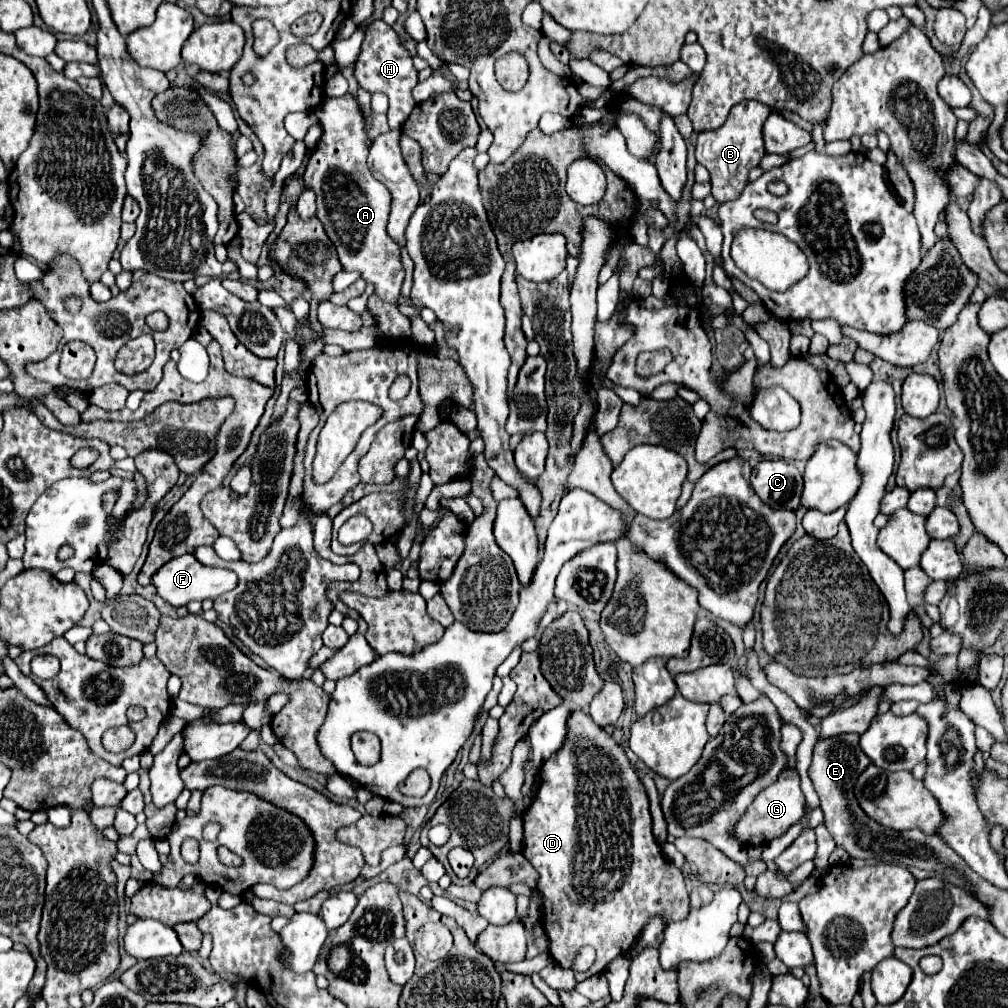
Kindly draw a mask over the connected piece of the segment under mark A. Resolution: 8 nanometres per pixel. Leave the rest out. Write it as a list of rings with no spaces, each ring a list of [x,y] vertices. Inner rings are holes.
[[[344,94],[340,98],[326,98],[322,106],[316,108],[316,116],[322,126],[322,138],[308,158],[304,186],[312,188],[316,194],[318,220],[334,242],[344,270],[360,272],[364,280],[376,286],[374,294],[368,298],[368,308],[378,316],[378,328],[382,334],[394,340],[410,338],[410,320],[396,308],[404,268],[400,264],[398,244],[386,232],[390,192],[380,180],[374,180],[366,166],[370,138],[364,112],[352,94]]]

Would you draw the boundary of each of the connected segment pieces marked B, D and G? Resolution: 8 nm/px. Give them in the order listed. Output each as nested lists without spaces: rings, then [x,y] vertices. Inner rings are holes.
[[[742,100],[732,108],[724,126],[698,134],[696,160],[708,168],[712,182],[712,196],[718,202],[734,200],[748,184],[748,172],[754,166],[758,166],[762,156],[766,154],[762,142],[762,124],[770,112],[772,110],[766,104],[760,104],[756,100]]]
[[[584,710],[572,712],[568,728],[564,750],[556,752],[556,756],[546,760],[540,768],[536,796],[524,812],[522,852],[540,874],[536,890],[542,898],[542,926],[550,942],[550,956],[562,968],[570,968],[576,952],[584,944],[596,946],[594,966],[584,974],[574,974],[576,982],[582,982],[602,974],[620,954],[628,954],[652,916],[660,916],[664,924],[670,920],[684,920],[690,906],[682,872],[666,862],[660,844],[652,836],[648,796],[628,756]]]
[[[784,770],[780,774],[780,780],[776,780],[776,784],[764,788],[760,792],[760,796],[756,796],[756,800],[752,802],[752,806],[748,808],[748,812],[742,816],[742,820],[736,824],[734,828],[734,836],[742,842],[742,844],[762,844],[762,842],[770,842],[782,834],[788,832],[790,826],[794,826],[803,816],[805,797],[800,788],[800,776],[796,770]]]

